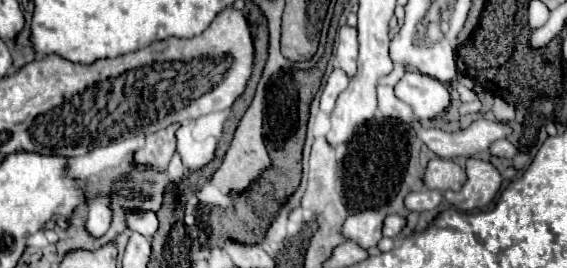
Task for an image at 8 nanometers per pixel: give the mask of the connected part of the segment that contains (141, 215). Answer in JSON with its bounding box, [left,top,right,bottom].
[126,210,158,238]

